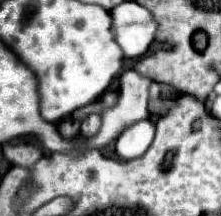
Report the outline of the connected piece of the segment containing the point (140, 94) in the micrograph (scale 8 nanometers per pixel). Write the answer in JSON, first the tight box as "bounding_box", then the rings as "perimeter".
{"bounding_box":[90,70,152,150],"perimeter":[[[124,70],[118,80],[120,100],[116,106],[102,110],[102,126],[98,136],[90,136],[90,148],[102,150],[102,146],[116,140],[128,126],[148,118],[148,86],[152,80],[134,70]]]}

